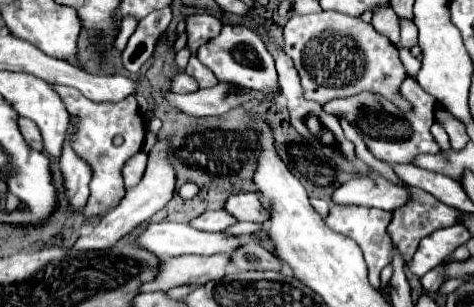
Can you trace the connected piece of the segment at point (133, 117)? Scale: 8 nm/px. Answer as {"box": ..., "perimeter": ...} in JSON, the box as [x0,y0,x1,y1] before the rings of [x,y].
{"box":[54,86,146,220],"perimeter":[[[54,86],[56,94],[64,102],[68,114],[76,118],[76,128],[70,136],[72,150],[92,168],[92,180],[90,180],[90,198],[84,206],[82,214],[84,220],[90,218],[102,218],[106,212],[110,212],[124,196],[124,182],[120,168],[126,164],[130,156],[142,150],[144,136],[146,136],[146,124],[142,122],[138,102],[134,95],[128,96],[122,102],[90,102],[84,96],[78,96],[78,90],[66,88],[66,86]]]}

